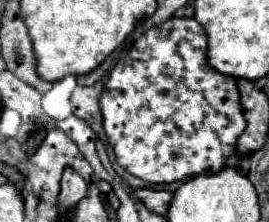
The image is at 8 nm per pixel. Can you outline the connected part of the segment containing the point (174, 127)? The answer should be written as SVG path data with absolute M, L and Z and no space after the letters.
M172 17L148 29L110 71L100 107L120 167L146 183L218 173L246 129L236 79L208 65L206 31L196 19Z

